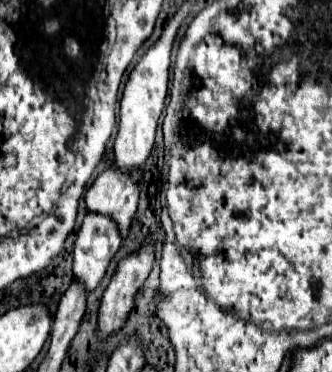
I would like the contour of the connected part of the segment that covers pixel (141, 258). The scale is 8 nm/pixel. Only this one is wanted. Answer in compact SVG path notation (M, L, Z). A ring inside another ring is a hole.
M146 238L142 244L140 244L140 250L138 252L132 252L128 256L124 256L118 266L116 266L116 272L108 284L108 288L104 290L104 298L102 298L102 306L100 306L100 338L106 338L108 334L112 334L114 330L118 330L128 312L132 310L132 302L134 302L134 294L138 292L138 288L144 284L144 280L148 278L150 270L152 270L152 264L154 264L154 244L156 240L154 238Z

